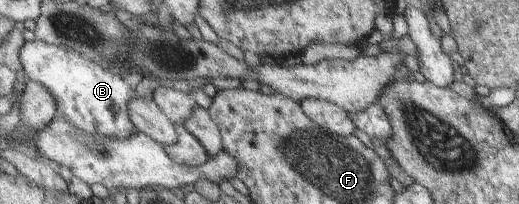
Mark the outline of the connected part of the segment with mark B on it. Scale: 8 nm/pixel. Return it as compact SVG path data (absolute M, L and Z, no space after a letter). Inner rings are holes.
M37 39L26 41L21 46L20 58L27 77L41 82L53 92L59 117L68 123L73 122L82 130L107 137L128 138L132 133L139 132L128 110L129 100L135 97L134 85L127 83L115 71L84 58L66 46L51 45Z

